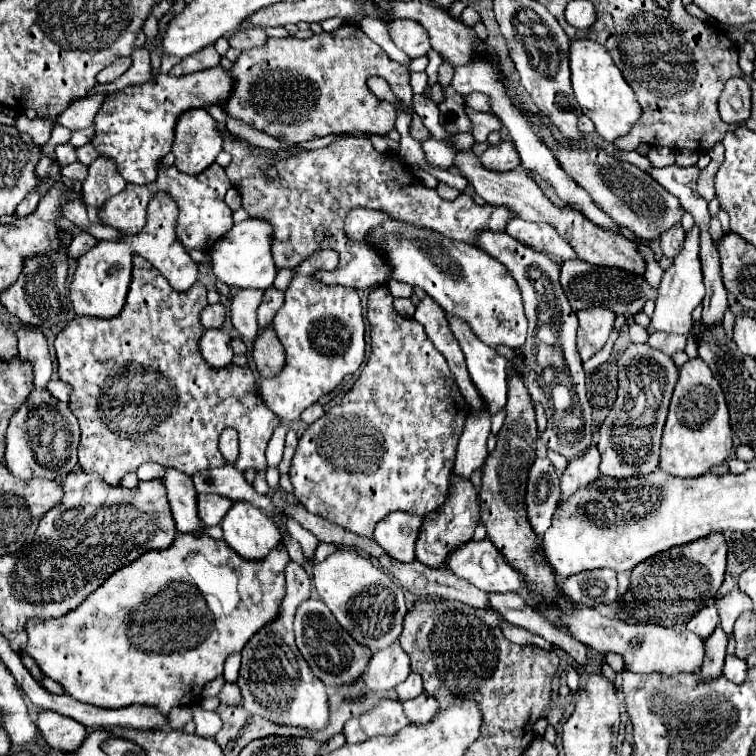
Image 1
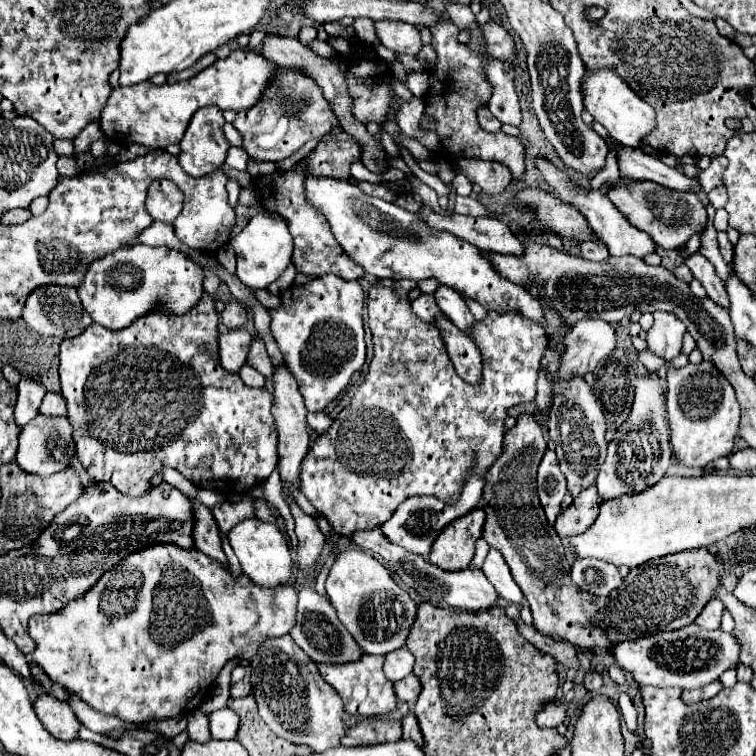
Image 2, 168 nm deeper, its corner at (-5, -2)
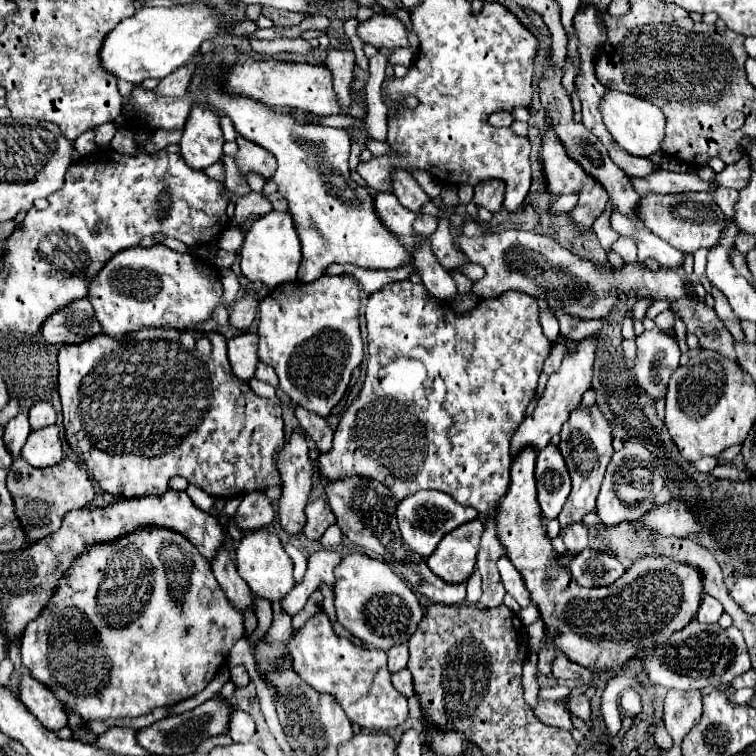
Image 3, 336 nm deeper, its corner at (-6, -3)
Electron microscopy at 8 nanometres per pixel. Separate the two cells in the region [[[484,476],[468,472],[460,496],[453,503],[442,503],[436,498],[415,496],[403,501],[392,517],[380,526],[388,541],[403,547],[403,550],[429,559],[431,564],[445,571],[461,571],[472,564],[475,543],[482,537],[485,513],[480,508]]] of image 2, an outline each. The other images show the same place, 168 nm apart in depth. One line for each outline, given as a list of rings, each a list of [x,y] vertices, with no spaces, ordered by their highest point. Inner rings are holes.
[[[468,472],[468,478],[464,480],[463,488],[460,488],[460,496],[453,503],[442,503],[436,498],[428,496],[415,496],[403,501],[398,509],[393,512],[392,517],[380,526],[381,532],[387,537],[388,541],[403,547],[403,550],[411,552],[414,555],[420,555],[429,559],[430,549],[441,530],[454,519],[467,515],[469,511],[479,506],[480,498],[484,487],[484,476],[478,475],[478,472]]]
[[[480,506],[454,519],[441,530],[431,546],[429,560],[445,571],[461,571],[472,564],[475,543],[482,537],[485,513]]]

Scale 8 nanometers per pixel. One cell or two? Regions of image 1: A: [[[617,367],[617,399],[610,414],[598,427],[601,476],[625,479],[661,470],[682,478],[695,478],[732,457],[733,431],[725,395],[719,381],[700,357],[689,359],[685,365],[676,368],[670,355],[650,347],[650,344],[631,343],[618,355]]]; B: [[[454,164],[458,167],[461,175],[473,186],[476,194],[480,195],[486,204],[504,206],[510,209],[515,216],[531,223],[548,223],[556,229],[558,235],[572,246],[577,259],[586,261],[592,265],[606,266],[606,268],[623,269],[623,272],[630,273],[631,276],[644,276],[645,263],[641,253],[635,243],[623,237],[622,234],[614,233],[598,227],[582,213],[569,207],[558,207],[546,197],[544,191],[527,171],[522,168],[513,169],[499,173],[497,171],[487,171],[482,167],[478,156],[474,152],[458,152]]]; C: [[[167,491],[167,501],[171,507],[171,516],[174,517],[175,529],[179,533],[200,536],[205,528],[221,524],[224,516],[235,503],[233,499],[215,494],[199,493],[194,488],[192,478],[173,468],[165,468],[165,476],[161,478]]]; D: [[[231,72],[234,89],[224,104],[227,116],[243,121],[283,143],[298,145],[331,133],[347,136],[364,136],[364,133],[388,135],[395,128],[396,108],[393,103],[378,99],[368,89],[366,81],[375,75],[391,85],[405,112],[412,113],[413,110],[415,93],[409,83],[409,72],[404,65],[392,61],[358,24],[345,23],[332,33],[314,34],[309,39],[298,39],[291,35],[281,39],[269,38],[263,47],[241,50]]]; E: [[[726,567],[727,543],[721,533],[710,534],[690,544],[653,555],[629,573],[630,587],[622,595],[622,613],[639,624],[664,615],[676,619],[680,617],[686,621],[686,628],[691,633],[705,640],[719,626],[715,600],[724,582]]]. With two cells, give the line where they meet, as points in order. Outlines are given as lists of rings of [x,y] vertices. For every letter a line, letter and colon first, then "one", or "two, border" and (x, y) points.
A: two, border (678, 368), (676, 383), (668, 401), (668, 410), (662, 427), (658, 457), (659, 469)
B: one
C: two, border (198, 494), (197, 512), (201, 523), (205, 527)
D: one
E: two, border (714, 605), (707, 604), (685, 620)

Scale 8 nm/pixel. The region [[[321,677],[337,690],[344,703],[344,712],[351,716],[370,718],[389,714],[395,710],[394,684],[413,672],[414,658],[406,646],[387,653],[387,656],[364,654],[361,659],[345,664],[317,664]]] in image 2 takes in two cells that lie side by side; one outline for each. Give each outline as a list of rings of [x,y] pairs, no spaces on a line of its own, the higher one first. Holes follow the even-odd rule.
[[[406,646],[392,651],[392,653],[387,653],[387,656],[384,656],[383,674],[393,684],[406,679],[407,675],[413,672],[413,668],[414,658]]]
[[[364,654],[361,659],[345,664],[317,664],[321,677],[337,690],[344,703],[344,712],[351,716],[370,718],[389,714],[395,710],[394,684],[383,674],[384,656]]]

